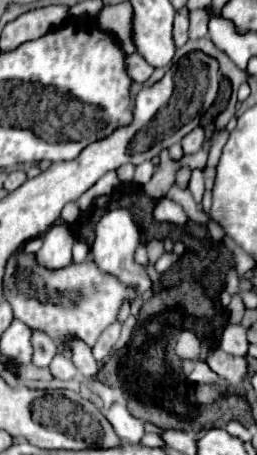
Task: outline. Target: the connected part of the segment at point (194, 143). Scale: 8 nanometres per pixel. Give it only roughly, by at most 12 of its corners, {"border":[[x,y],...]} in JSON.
{"border":[[197,126],[181,140],[185,154],[195,154],[205,142],[205,128]]}

